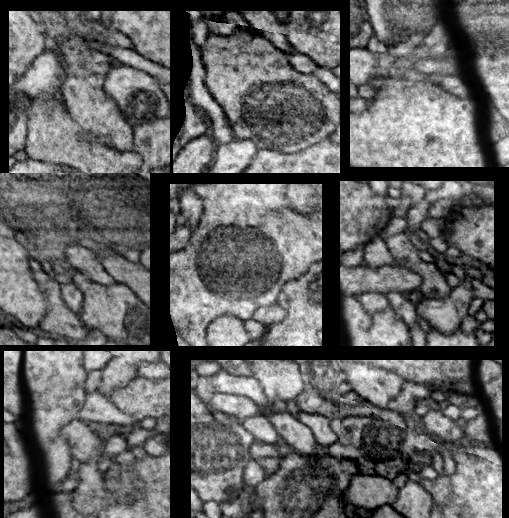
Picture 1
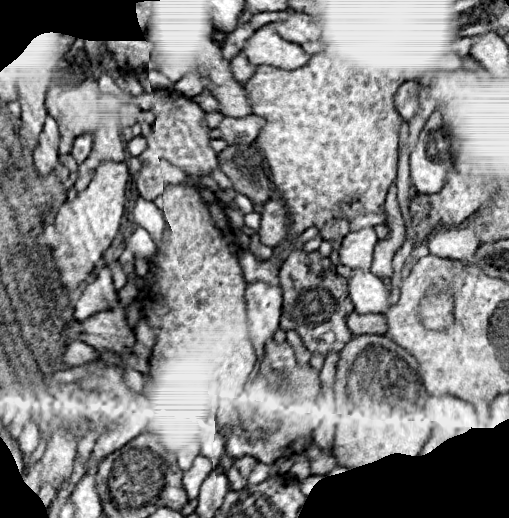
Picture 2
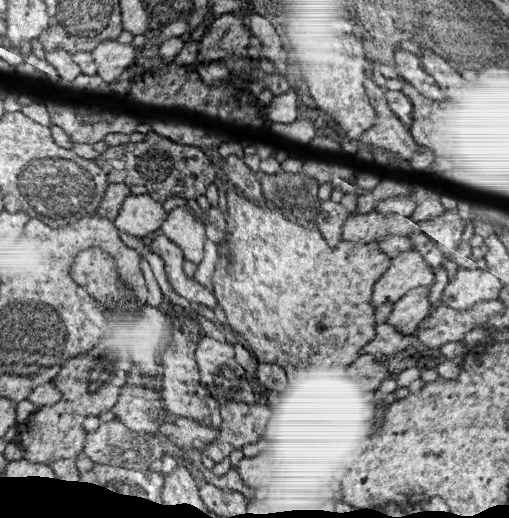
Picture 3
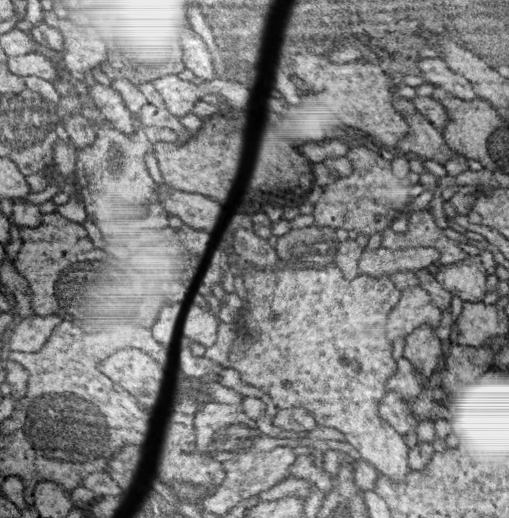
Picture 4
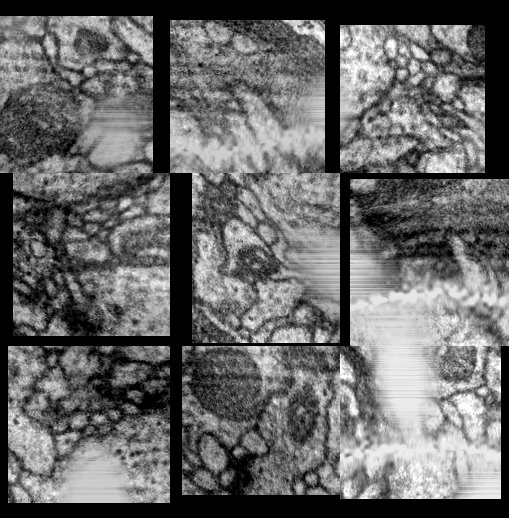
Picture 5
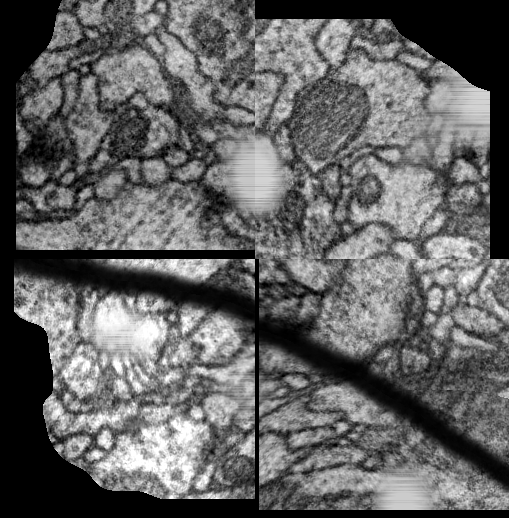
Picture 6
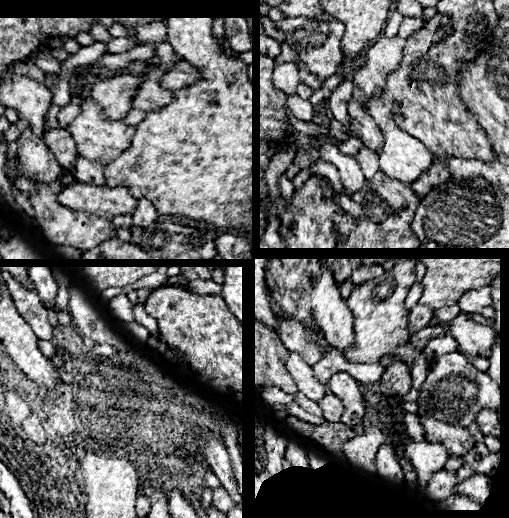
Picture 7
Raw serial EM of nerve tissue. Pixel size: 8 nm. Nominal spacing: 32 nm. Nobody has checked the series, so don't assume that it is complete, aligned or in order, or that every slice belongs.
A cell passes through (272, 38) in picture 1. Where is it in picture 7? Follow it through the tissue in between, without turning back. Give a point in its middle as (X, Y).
(419, 317)

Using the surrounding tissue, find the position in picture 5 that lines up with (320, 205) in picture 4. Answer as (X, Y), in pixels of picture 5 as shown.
(160, 193)

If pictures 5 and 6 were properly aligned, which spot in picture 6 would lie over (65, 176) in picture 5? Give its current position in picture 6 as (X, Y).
(348, 309)

